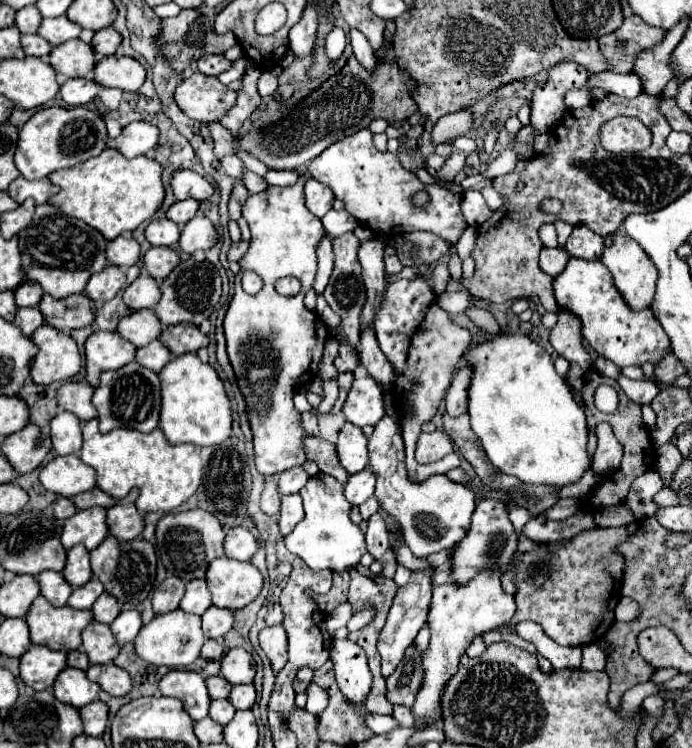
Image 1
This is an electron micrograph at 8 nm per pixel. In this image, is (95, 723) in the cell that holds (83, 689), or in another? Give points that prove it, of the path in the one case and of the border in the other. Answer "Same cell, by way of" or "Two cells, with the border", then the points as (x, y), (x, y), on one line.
Two cells, with the border (78, 709), (81, 709), (83, 708), (83, 706), (89, 705), (91, 704), (91, 702), (94, 702), (98, 699)

